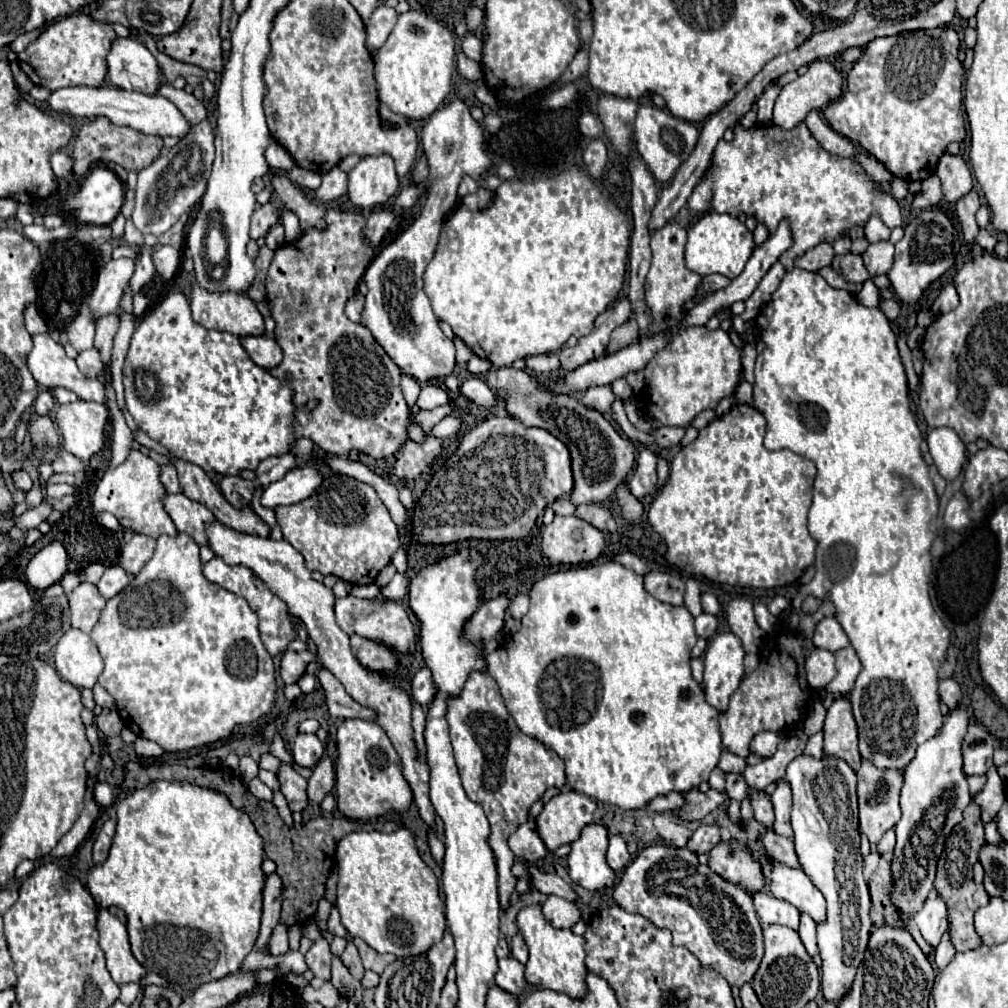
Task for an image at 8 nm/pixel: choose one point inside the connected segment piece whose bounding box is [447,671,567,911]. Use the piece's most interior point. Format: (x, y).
(498, 764)

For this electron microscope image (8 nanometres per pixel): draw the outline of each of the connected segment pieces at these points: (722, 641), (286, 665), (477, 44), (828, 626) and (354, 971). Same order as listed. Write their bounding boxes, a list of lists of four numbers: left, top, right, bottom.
[[703,631,745,713],[279,649,315,683],[463,33,483,61],[811,617,849,653],[341,941,363,979]]

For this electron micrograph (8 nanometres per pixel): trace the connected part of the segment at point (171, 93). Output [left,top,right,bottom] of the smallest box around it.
[157,83,207,125]

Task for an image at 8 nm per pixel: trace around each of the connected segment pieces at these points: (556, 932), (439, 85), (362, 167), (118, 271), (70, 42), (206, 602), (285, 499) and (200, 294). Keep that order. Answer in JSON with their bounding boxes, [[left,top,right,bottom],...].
[[517,905,585,999],[375,11,455,121],[349,155,399,209],[89,259,135,321],[18,13,115,91],[91,533,277,751],[261,465,321,509],[191,283,265,337]]

